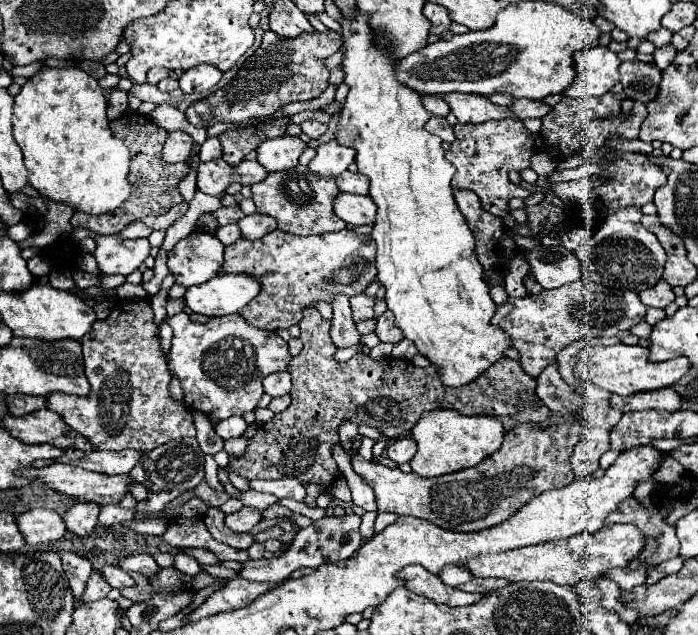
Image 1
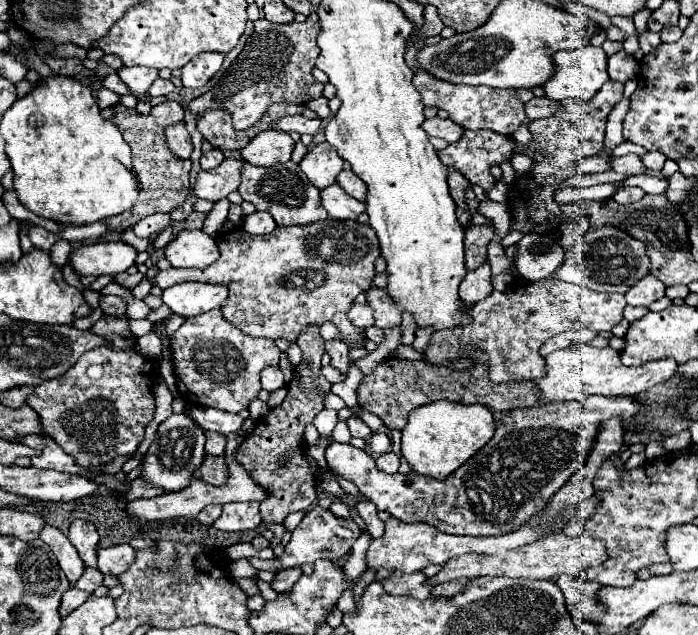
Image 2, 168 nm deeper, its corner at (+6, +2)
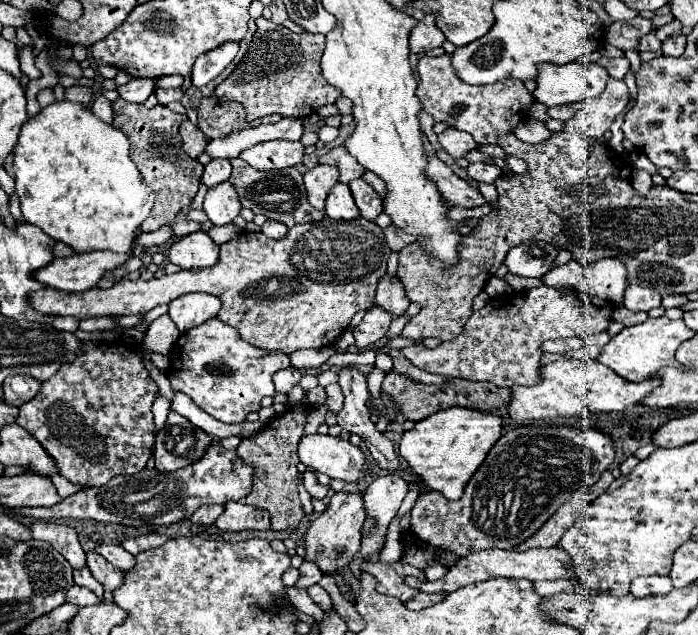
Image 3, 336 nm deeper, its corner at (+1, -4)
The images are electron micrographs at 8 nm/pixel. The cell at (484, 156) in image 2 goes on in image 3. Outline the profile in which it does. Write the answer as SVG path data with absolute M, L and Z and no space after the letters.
M473 162L473 164L467 166L467 174L473 180L481 180L481 182L493 184L503 172L497 166L491 166L491 164L485 164L485 162Z

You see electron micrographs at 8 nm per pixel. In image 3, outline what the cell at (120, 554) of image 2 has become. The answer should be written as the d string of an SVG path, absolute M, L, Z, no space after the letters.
M101 544L95 548L97 554L101 554L109 564L113 564L115 568L121 568L121 570L131 570L135 566L135 556L129 554L127 550L123 550L121 546L115 546L115 544Z

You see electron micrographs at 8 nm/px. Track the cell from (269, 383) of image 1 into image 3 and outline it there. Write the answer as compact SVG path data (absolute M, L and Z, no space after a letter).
M285 368L285 370L275 372L275 376L273 376L275 390L287 394L295 384L299 384L301 376L303 376L303 374L301 374L301 370L297 370L297 368Z

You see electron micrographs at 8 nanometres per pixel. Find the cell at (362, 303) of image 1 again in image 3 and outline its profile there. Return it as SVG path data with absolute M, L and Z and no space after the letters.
M373 306L371 310L367 310L365 318L361 320L361 324L357 328L353 328L355 346L369 348L377 340L385 338L391 320L393 320L393 316L389 312L385 312L383 308L379 308L379 306Z

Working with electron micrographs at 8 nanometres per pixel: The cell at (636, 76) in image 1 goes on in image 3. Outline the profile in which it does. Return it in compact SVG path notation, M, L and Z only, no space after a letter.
M601 56L597 60L601 66L605 66L605 70L609 72L611 78L619 78L623 80L623 76L627 74L629 70L629 60L625 56L619 56L619 58L607 58L607 56Z

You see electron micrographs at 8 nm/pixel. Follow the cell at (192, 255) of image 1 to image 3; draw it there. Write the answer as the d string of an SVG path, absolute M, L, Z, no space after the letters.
M199 230L175 240L169 248L169 262L179 268L209 268L219 260L219 246Z

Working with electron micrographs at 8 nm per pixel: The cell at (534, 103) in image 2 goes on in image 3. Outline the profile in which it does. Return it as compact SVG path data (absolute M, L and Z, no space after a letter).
M577 104L553 106L553 108L549 108L549 116L551 116L551 118L555 118L555 120L561 120L561 122L565 122L565 120L573 118L573 114L575 114L577 110L579 110L579 106L577 106Z

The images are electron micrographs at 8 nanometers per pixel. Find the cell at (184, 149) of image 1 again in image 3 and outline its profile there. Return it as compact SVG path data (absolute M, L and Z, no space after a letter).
M185 120L181 124L179 132L181 132L181 138L183 138L183 148L191 158L197 158L199 154L205 152L209 138L205 134L201 134L201 130L191 120Z

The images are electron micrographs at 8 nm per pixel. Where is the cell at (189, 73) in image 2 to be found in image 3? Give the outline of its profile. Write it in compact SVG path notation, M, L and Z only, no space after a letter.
M225 42L219 48L213 48L205 54L199 56L199 60L193 64L193 72L191 72L191 80L193 86L205 86L207 82L211 82L213 78L217 78L237 56L239 52L239 44L237 42Z

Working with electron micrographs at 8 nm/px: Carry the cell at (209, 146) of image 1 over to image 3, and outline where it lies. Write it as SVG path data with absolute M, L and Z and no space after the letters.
M211 160L205 166L205 170L203 170L201 182L207 188L211 188L211 186L217 186L217 184L229 180L229 176L231 176L231 164L229 164L229 160Z

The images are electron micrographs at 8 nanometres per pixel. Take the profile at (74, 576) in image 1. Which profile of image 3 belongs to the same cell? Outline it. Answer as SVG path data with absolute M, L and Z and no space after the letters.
M35 520L29 524L29 530L33 534L33 538L45 540L49 542L53 548L57 548L67 562L73 568L81 568L85 566L85 552L81 548L79 542L79 534L75 528L71 526L63 526L63 524L55 524L55 522L43 522L43 520Z

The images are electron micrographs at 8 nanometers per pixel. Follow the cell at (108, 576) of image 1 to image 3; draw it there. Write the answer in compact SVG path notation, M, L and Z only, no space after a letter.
M71 586L67 592L65 592L65 602L69 604L75 604L75 606L91 606L97 602L97 596L89 590L89 588L83 588L83 586Z

